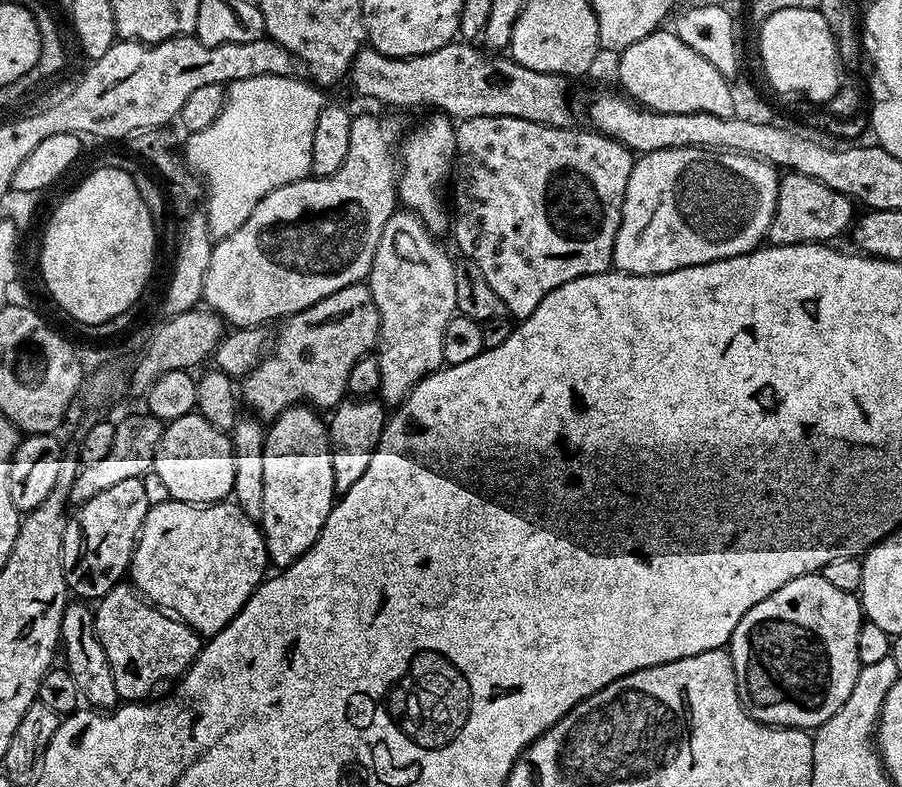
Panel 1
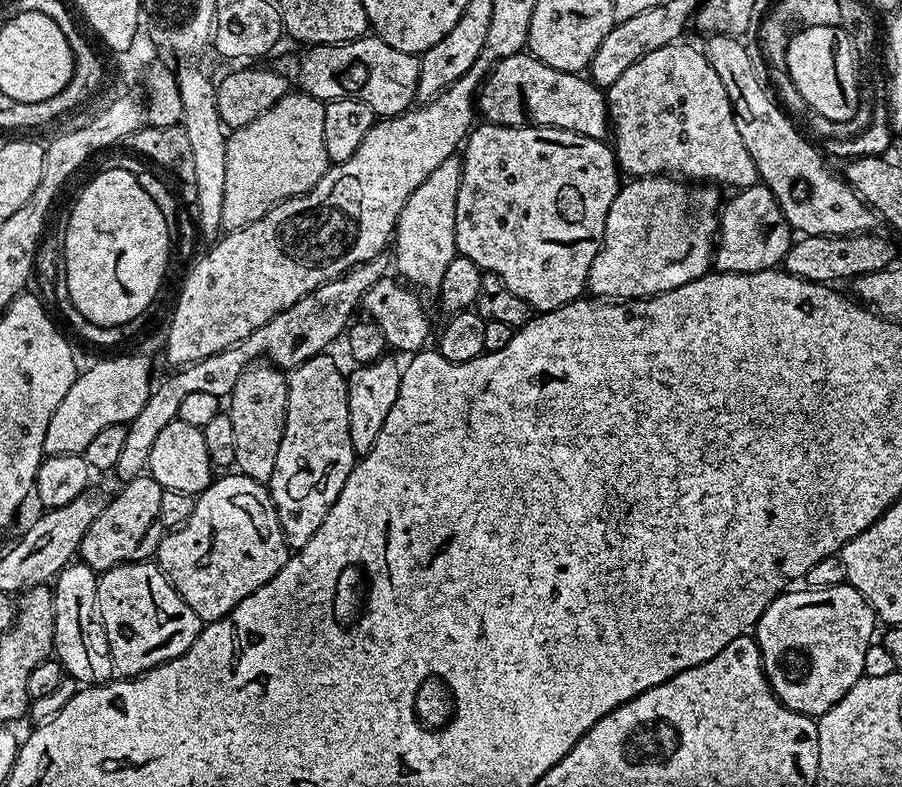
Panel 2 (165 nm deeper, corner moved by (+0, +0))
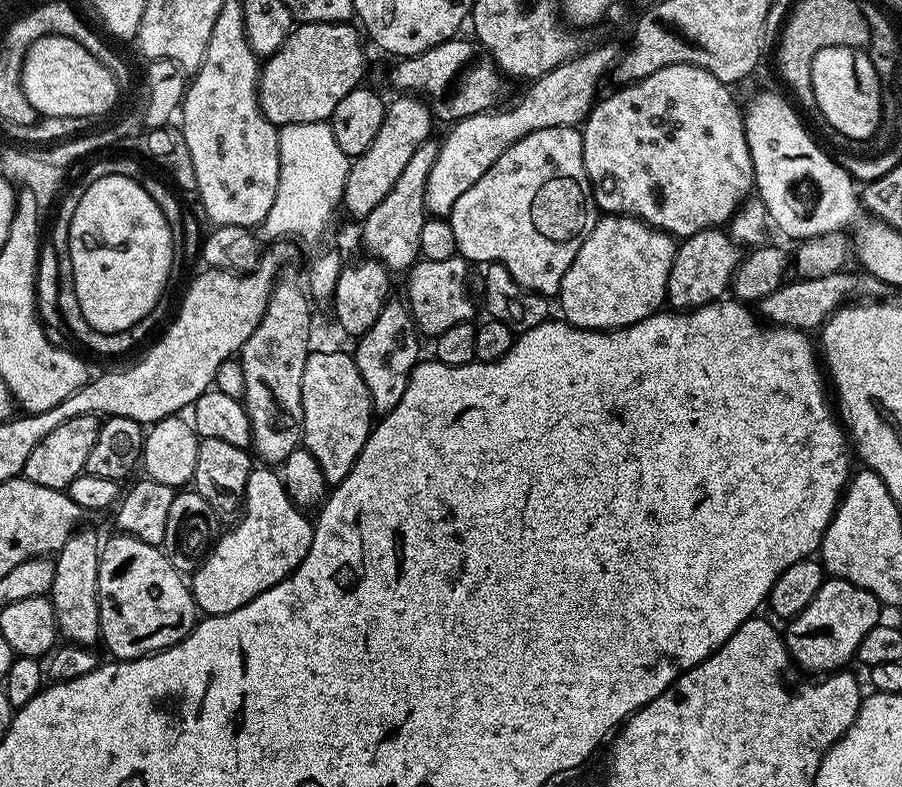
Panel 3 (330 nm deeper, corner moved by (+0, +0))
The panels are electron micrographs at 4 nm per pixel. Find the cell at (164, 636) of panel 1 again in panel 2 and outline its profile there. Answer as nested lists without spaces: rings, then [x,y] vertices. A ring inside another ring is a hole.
[[[119,564],[108,572],[99,573],[96,585],[96,610],[106,634],[112,671],[117,677],[140,676],[160,664],[184,656],[199,638],[202,621],[194,610],[190,610],[178,590],[174,590],[159,564]]]

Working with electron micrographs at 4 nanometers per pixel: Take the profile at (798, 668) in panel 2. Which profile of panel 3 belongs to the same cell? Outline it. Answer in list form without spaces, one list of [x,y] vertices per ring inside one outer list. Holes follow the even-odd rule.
[[[825,579],[822,590],[814,594],[814,602],[810,602],[810,606],[802,610],[802,614],[787,621],[786,631],[783,633],[784,644],[793,661],[805,673],[831,674],[843,669],[847,665],[844,663],[855,657],[862,638],[870,634],[875,624],[881,623],[880,611],[882,605],[874,594],[854,586],[848,580]]]

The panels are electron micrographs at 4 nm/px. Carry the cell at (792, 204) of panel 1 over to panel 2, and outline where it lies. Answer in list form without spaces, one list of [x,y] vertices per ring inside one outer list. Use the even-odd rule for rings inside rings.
[[[762,182],[750,185],[749,188],[739,189],[732,201],[723,205],[718,217],[720,230],[714,240],[714,268],[718,272],[733,272],[734,274],[750,274],[761,272],[767,268],[783,265],[784,256],[790,250],[794,239],[794,230],[786,222],[778,202],[772,192]]]

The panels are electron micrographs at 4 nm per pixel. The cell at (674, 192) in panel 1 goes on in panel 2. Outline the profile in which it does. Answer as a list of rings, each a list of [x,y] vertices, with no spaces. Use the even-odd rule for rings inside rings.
[[[668,174],[629,179],[617,192],[610,214],[606,214],[604,240],[590,266],[587,291],[608,302],[645,300],[647,296],[669,292],[708,275],[714,264],[714,237],[720,230],[720,192],[719,187],[704,182],[685,182]]]

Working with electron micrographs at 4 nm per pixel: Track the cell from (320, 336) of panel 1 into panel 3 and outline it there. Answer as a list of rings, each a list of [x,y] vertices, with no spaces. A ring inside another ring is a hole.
[[[459,254],[451,255],[445,260],[421,258],[406,272],[406,277],[408,276],[406,303],[417,329],[428,338],[435,338],[442,334],[442,330],[450,330],[450,326],[469,323],[476,312],[472,292],[468,289],[469,261]]]

